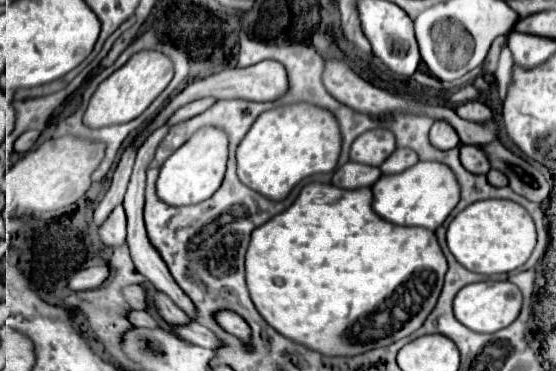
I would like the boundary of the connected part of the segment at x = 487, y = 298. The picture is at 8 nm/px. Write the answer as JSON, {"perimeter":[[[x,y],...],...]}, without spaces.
{"perimeter":[[[477,282],[477,284],[467,284],[465,288],[461,288],[453,300],[453,312],[455,318],[467,326],[473,332],[483,332],[483,334],[491,334],[497,332],[505,326],[509,326],[517,314],[521,310],[521,292],[515,284],[511,282]]]}

